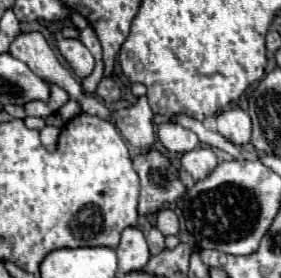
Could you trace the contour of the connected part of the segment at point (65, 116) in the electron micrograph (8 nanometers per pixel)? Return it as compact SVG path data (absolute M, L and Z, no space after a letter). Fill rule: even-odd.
M67 101L61 109L59 109L59 115L61 115L61 119L67 123L69 119L73 119L75 115L79 115L81 111L79 111L79 105L75 103L75 101Z

